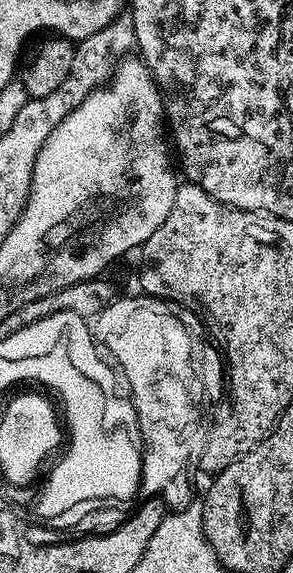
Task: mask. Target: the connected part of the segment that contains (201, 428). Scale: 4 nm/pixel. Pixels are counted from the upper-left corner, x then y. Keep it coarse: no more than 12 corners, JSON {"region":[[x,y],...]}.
{"region":[[116,296],[98,344],[139,416],[142,492],[193,503],[225,361],[177,302]]}

